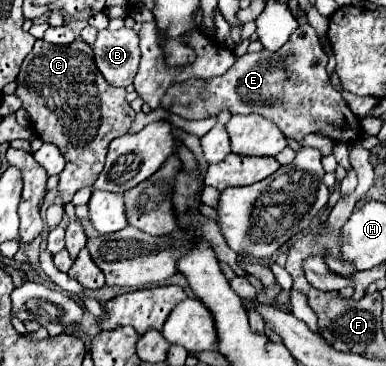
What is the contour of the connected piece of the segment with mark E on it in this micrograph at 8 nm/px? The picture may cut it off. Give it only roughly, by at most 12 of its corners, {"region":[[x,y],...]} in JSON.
{"region":[[304,23],[276,53],[238,57],[222,77],[172,85],[184,119],[224,109],[272,119],[286,137],[360,137]]}

